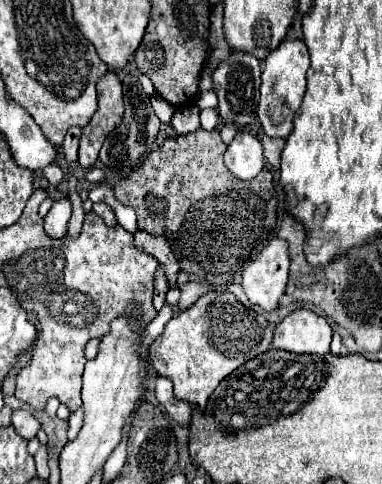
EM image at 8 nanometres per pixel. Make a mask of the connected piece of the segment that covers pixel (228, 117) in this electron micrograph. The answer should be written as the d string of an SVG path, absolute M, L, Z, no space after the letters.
M231 52L227 64L221 64L213 72L215 94L219 98L217 112L225 124L235 124L237 128L249 126L257 116L257 100L259 100L259 84L261 84L261 62L253 56Z

